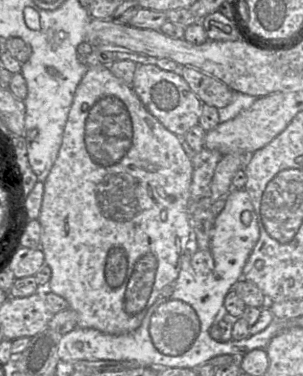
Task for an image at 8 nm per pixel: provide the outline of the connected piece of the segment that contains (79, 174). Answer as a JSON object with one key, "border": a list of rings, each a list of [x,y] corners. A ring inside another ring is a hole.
{"border":[[[98,64],[90,67],[76,88],[64,127],[61,147],[44,181],[38,217],[41,225],[41,249],[45,256],[45,264],[51,268],[51,278],[46,288],[66,299],[69,308],[76,311],[78,328],[93,328],[112,335],[133,332],[141,325],[149,308],[160,296],[160,291],[177,279],[191,233],[189,205],[192,176],[192,162],[183,150],[178,136],[166,129],[147,110],[132,86],[118,79],[110,71],[109,65]]]}

